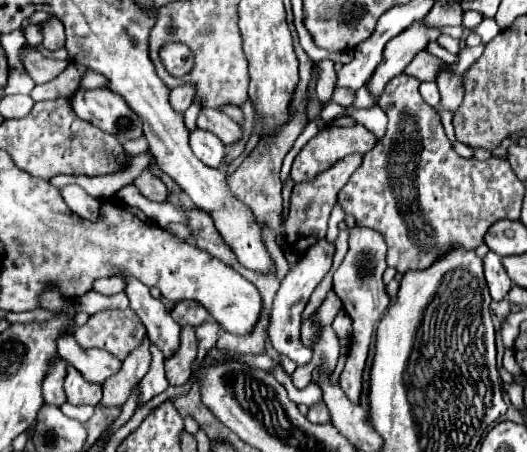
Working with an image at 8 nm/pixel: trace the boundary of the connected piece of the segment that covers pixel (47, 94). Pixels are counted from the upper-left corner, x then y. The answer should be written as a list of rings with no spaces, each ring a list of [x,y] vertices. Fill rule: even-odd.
[[[69,64],[51,82],[35,86],[33,92],[31,92],[31,98],[35,102],[39,102],[39,100],[55,100],[59,96],[65,96],[65,98],[71,96],[71,92],[75,92],[77,86],[79,86],[79,78],[81,78],[81,72],[83,70],[87,70],[87,68],[85,66],[77,66],[77,64]]]

